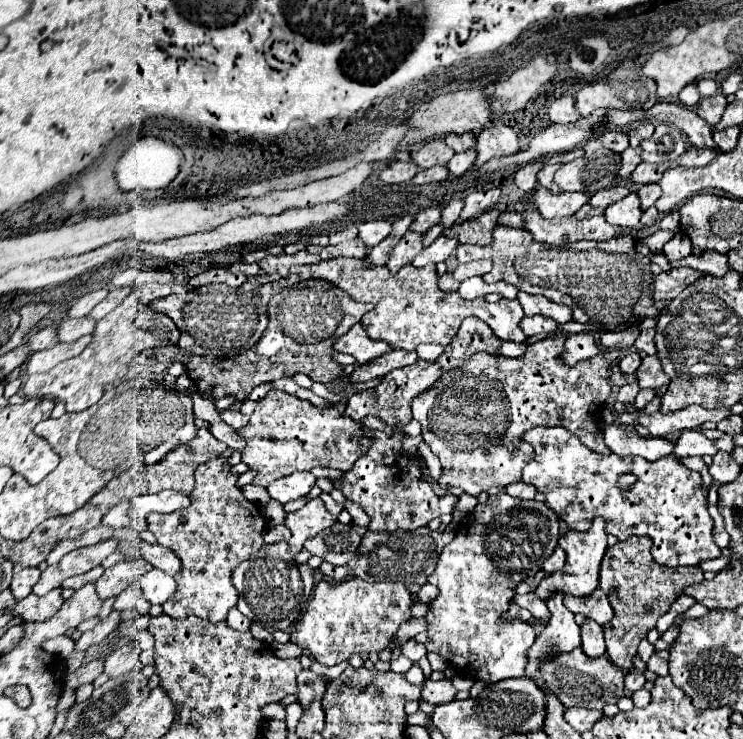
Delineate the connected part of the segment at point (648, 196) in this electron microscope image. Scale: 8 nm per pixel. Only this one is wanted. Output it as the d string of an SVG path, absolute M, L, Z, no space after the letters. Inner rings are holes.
M655 183L641 185L641 187L637 187L637 195L639 195L639 201L641 201L641 209L649 209L661 197L661 187L655 185Z

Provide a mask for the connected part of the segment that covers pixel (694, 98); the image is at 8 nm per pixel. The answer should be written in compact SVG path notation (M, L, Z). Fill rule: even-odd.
M694 83L684 87L684 89L678 95L679 103L688 107L695 106L699 99L700 94Z

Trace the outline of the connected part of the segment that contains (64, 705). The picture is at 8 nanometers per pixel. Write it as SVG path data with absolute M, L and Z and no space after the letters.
M73 690L64 691L63 694L60 695L60 698L58 700L57 713L63 712L66 709L72 707L75 703L75 699L76 699L75 691Z

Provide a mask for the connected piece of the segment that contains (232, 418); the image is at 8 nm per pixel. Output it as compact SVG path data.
M233 409L223 411L223 413L221 413L221 419L223 419L229 427L233 427L233 429L241 429L241 427L247 425L247 417L241 415L239 411L233 411Z

